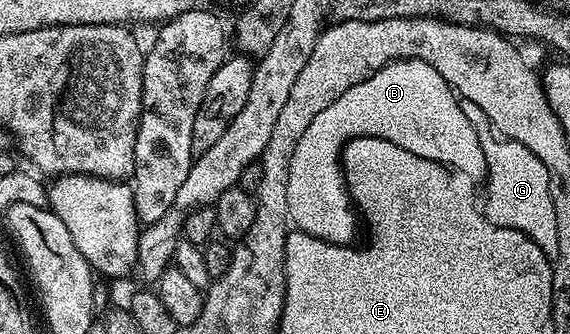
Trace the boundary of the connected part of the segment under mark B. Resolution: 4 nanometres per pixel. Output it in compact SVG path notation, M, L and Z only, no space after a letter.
M390 60L377 72L358 79L347 91L339 93L333 102L322 106L307 130L303 130L303 138L299 138L295 154L291 154L291 166L287 174L287 201L292 205L293 216L296 216L297 223L302 228L316 232L317 235L333 237L333 240L344 240L349 236L350 215L346 212L346 195L342 195L334 157L337 145L350 133L366 132L368 136L383 138L399 147L413 144L413 148L417 148L417 154L437 152L437 156L449 156L449 164L457 160L453 168L462 172L467 179L484 181L486 166L479 138L461 140L461 136L465 136L461 128L470 128L472 125L461 109L461 100L431 65L422 60Z

